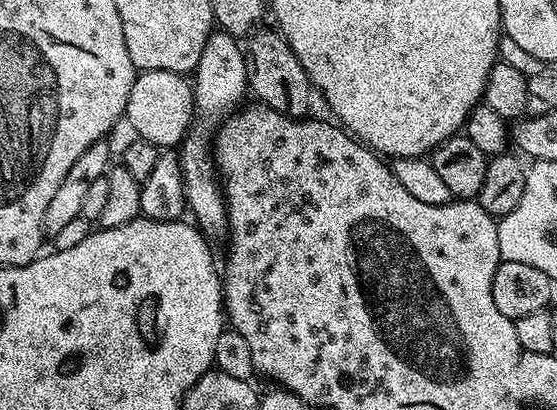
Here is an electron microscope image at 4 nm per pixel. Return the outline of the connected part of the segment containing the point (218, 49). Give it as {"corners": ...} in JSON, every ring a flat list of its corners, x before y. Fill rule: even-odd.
{"corners":[[213,32,208,37,206,48,202,48,202,56,198,56,198,64,194,71,197,105,195,129,184,139,178,150,184,173,184,201,190,211,191,221,201,234,212,240,219,234,221,237,227,231,228,210,224,207,224,191,218,181,210,139,220,123,236,113,245,101,244,94,249,93,244,53,241,43,230,34]]}

